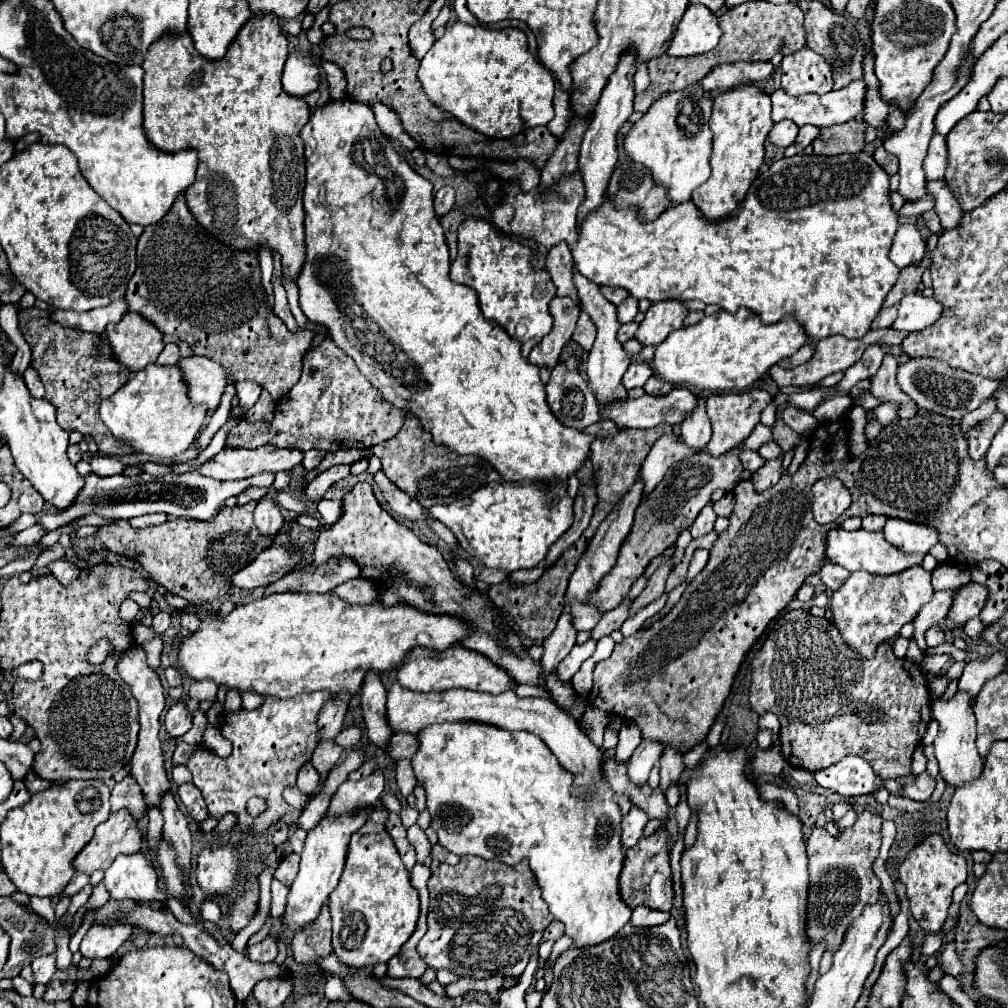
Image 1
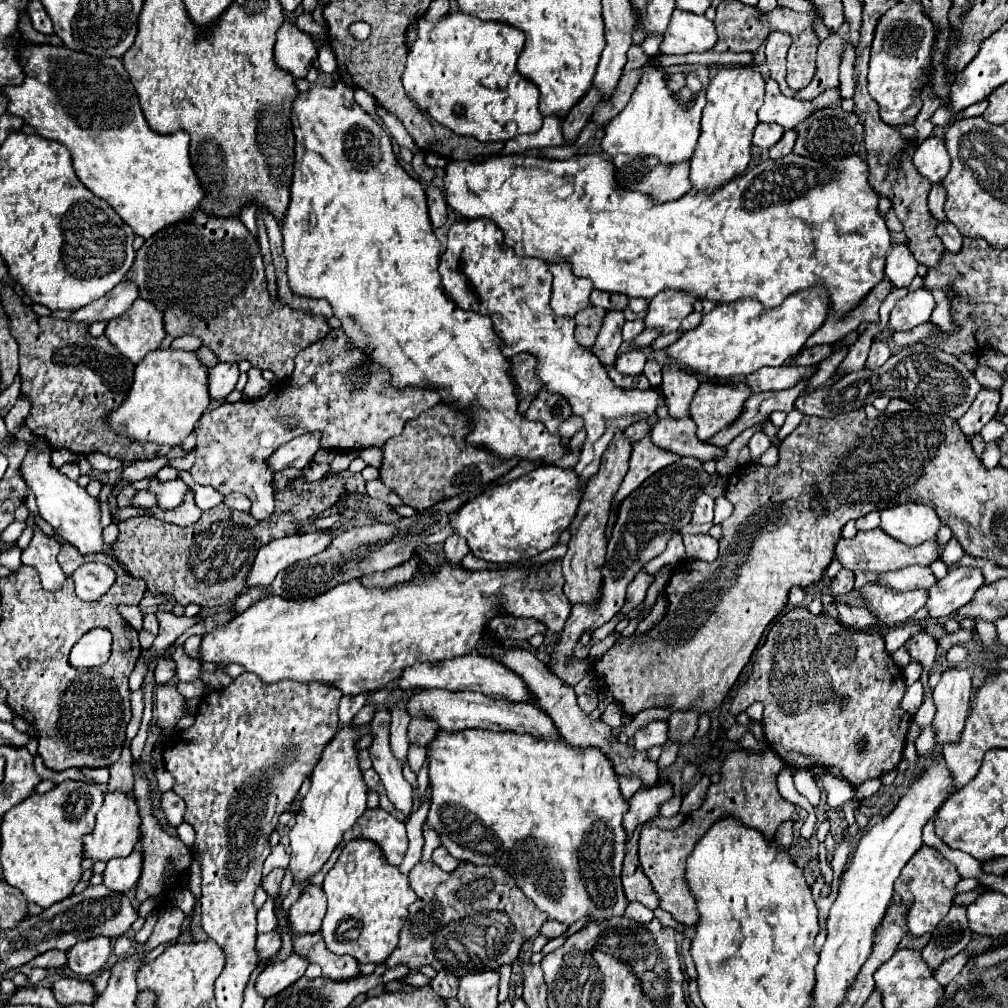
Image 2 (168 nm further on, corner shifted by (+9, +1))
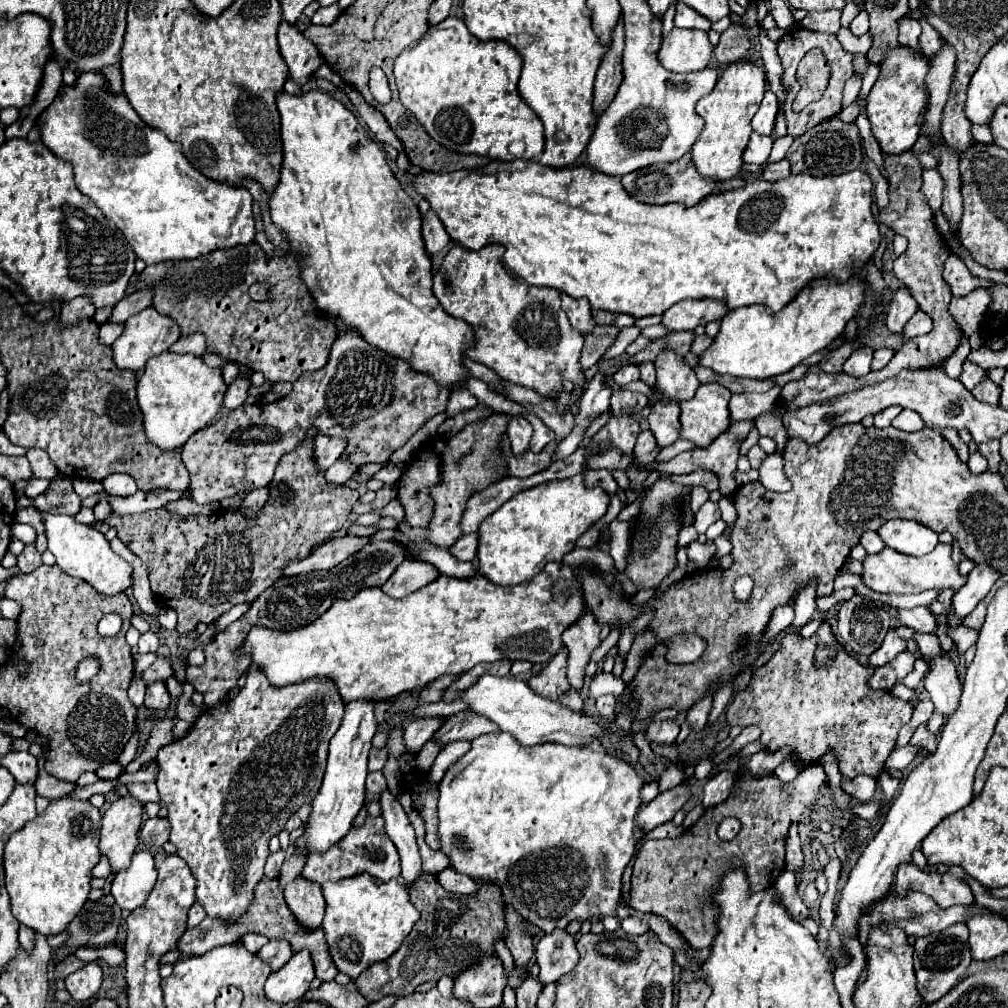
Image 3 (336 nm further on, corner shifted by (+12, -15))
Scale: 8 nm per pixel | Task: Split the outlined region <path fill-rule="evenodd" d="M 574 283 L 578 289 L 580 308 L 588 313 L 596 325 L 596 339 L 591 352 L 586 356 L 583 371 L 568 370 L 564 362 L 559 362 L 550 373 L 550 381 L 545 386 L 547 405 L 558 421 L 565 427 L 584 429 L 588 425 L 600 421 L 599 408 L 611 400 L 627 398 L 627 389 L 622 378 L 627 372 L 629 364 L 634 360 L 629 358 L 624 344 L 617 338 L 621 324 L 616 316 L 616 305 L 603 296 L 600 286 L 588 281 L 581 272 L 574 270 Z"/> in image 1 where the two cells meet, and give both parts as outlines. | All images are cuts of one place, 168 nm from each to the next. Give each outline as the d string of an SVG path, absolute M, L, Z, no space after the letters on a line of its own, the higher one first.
M574 270L574 283L578 289L580 308L588 313L591 320L594 321L594 325L596 325L596 339L591 352L586 355L586 362L583 364L583 372L588 378L588 386L590 386L590 390L594 393L600 406L611 400L627 398L628 390L623 385L622 378L625 376L629 364L634 360L629 358L626 350L624 350L624 344L621 344L617 338L617 332L621 327L616 316L617 306L612 305L603 296L600 286L588 281L578 270Z
M559 362L550 376L545 386L546 401L562 425L582 430L600 421L599 402L583 371L568 370L564 362Z

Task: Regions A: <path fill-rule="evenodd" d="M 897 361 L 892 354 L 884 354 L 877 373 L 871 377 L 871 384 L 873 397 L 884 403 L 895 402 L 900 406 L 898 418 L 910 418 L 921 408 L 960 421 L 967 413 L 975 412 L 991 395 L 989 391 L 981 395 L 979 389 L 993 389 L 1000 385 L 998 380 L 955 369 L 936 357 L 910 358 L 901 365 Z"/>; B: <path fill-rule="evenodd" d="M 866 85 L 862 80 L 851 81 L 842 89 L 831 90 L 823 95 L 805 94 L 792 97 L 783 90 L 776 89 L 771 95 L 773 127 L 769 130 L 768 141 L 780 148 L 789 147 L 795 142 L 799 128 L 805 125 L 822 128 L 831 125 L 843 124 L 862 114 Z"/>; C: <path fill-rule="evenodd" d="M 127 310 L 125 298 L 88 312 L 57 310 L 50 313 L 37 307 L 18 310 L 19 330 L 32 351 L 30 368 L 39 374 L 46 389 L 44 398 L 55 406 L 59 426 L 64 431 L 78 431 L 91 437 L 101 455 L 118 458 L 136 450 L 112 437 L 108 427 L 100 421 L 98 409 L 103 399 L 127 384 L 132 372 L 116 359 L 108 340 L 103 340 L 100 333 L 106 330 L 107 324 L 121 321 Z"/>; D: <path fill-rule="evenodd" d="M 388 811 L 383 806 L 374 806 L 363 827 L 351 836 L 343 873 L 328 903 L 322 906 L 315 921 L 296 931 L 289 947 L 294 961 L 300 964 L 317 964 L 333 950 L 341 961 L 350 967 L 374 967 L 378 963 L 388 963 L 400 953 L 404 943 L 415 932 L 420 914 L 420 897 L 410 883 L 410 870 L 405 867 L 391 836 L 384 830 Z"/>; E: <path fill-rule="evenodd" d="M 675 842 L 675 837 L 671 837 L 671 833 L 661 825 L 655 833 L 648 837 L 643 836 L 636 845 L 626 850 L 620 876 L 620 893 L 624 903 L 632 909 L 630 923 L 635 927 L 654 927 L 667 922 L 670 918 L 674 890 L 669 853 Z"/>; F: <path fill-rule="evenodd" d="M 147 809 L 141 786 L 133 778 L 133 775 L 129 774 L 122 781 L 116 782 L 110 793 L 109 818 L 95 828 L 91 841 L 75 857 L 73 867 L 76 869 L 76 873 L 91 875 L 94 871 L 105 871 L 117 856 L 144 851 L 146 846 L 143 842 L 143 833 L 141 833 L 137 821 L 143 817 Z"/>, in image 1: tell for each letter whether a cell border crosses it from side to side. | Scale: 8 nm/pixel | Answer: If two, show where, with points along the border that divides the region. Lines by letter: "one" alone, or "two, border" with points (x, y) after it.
A: two, border (898, 365), (895, 374), (896, 383), (918, 408)
B: two, border (774, 123), (789, 119), (800, 127)
C: two, border (50, 313), (49, 315), (53, 320), (64, 326), (99, 334)
D: two, border (328, 903), (331, 919), (332, 949)
E: two, border (632, 909), (635, 906), (643, 905), (668, 912)
F: two, border (110, 812), (124, 807), (136, 821)

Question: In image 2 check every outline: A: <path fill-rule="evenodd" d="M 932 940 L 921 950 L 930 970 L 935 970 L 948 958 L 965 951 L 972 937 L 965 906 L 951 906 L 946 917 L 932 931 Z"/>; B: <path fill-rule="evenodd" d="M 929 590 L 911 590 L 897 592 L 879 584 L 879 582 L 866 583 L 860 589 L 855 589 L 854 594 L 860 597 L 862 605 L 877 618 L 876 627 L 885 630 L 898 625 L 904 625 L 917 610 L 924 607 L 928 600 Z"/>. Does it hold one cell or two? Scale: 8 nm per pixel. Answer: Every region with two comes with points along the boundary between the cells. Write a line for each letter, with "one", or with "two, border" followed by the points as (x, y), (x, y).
A: one
B: one

